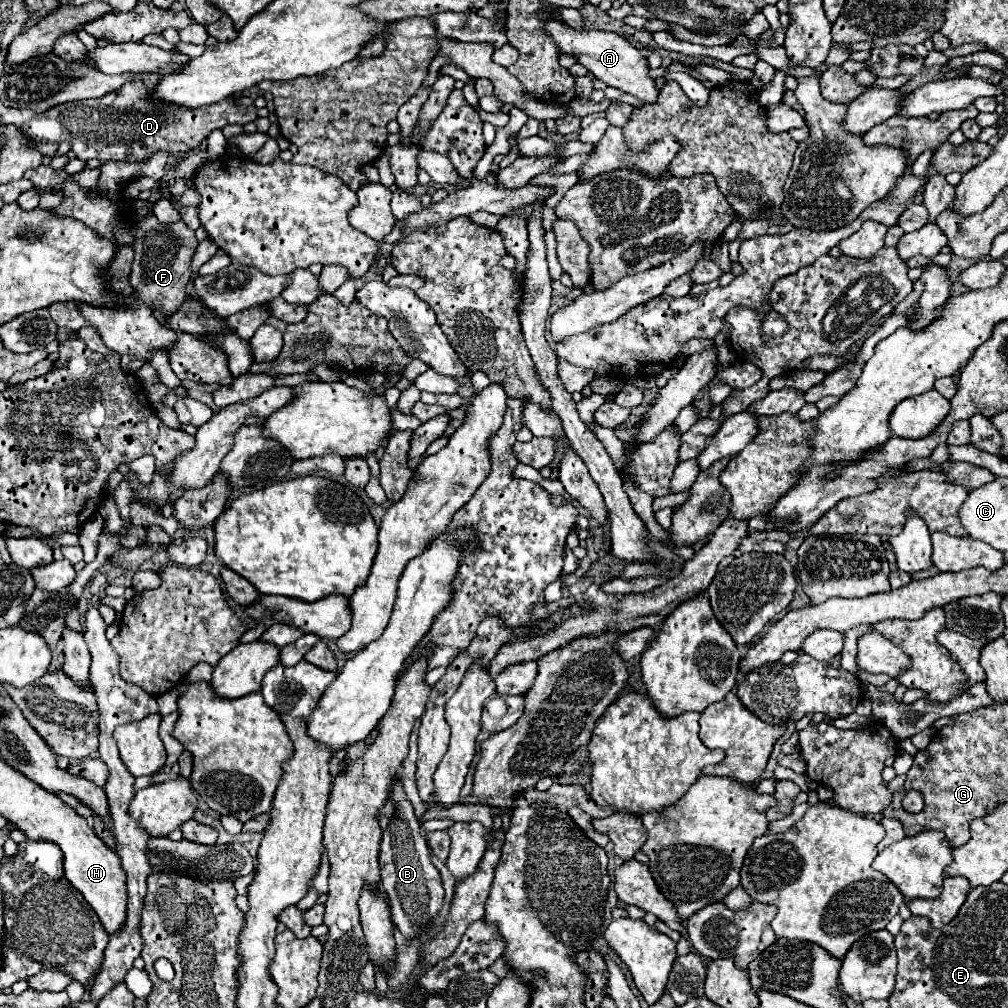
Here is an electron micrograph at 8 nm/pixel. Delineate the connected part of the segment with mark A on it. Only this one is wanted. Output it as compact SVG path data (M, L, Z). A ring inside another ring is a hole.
M545 20L543 28L549 32L549 36L553 38L553 42L557 44L561 54L569 54L577 60L577 64L585 66L597 80L603 80L607 86L615 86L621 88L627 94L633 94L635 98L639 98L641 102L655 102L657 100L657 88L653 78L649 78L647 70L647 60L645 56L641 56L641 52L631 46L623 36L615 34L615 32L605 32L605 30L597 30L597 28L571 28L569 24L561 22L561 20Z

